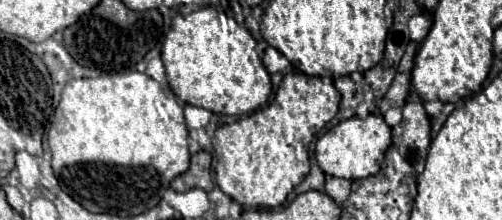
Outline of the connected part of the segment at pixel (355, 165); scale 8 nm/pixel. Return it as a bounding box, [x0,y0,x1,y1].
[315,113,391,179]

